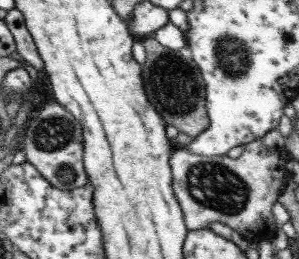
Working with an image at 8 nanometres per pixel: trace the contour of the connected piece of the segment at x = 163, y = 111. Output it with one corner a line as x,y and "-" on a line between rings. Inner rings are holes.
145,37
139,40
145,49
145,63
142,64
141,78
143,90
155,112
179,132
196,137
208,126
208,117
205,110
205,91
201,73
190,58
189,48
182,50
169,50
161,46
154,38

